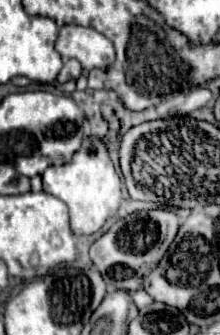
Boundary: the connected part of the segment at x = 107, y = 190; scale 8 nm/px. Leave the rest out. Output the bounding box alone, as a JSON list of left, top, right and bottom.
[42,137,122,235]

